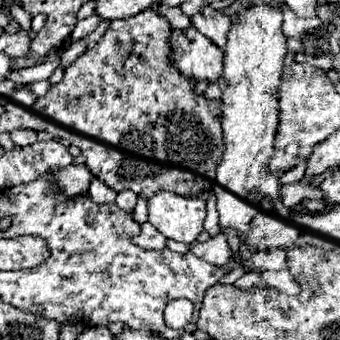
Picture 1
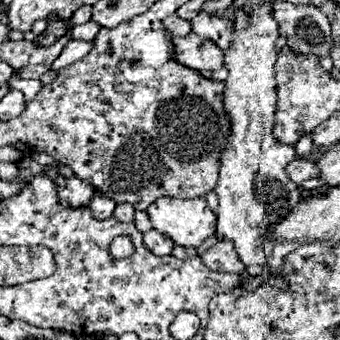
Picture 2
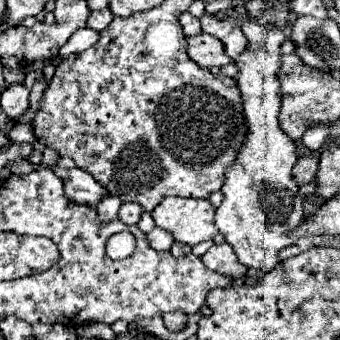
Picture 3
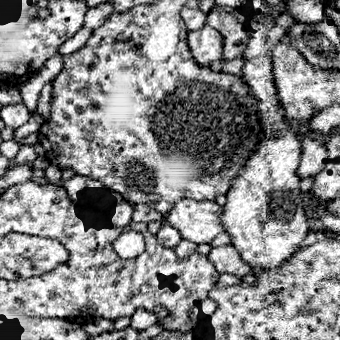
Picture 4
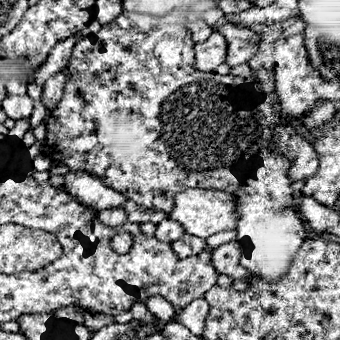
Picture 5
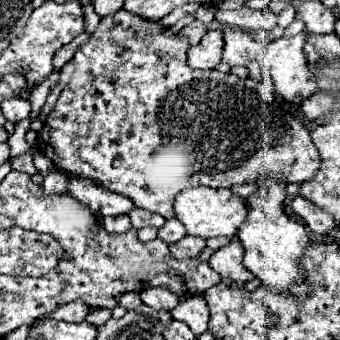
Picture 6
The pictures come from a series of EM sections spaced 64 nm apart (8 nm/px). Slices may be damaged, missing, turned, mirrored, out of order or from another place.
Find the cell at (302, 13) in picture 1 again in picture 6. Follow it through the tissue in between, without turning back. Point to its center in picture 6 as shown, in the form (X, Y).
(320, 20)

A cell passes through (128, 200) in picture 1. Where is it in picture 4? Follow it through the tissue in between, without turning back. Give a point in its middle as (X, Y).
(143, 213)

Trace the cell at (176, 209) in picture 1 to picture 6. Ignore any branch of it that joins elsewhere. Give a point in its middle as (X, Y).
(210, 213)

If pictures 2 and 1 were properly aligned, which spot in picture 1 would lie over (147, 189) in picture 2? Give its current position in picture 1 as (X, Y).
(152, 180)

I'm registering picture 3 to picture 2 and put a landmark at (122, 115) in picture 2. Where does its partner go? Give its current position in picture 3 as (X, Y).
(126, 108)

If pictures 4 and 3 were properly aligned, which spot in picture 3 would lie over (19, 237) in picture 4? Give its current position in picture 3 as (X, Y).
(15, 234)

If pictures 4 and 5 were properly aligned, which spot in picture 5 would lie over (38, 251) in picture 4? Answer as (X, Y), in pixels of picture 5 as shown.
(32, 246)

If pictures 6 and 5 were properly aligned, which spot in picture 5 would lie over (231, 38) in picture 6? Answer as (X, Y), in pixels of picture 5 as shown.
(236, 38)

